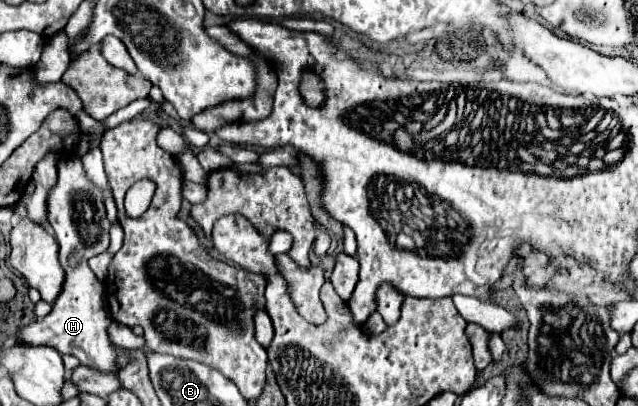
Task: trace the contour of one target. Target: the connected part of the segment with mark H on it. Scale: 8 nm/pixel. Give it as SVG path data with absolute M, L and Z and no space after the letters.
M77 155L63 157L59 161L57 183L47 195L47 221L59 243L59 263L65 271L65 283L63 291L53 303L51 313L23 327L17 335L17 341L31 347L53 347L63 355L77 357L87 367L117 373L117 369L111 365L115 359L115 349L111 349L107 335L107 327L113 321L105 297L107 291L87 265L89 257L107 251L111 221L105 213L103 191L89 181L83 161Z

